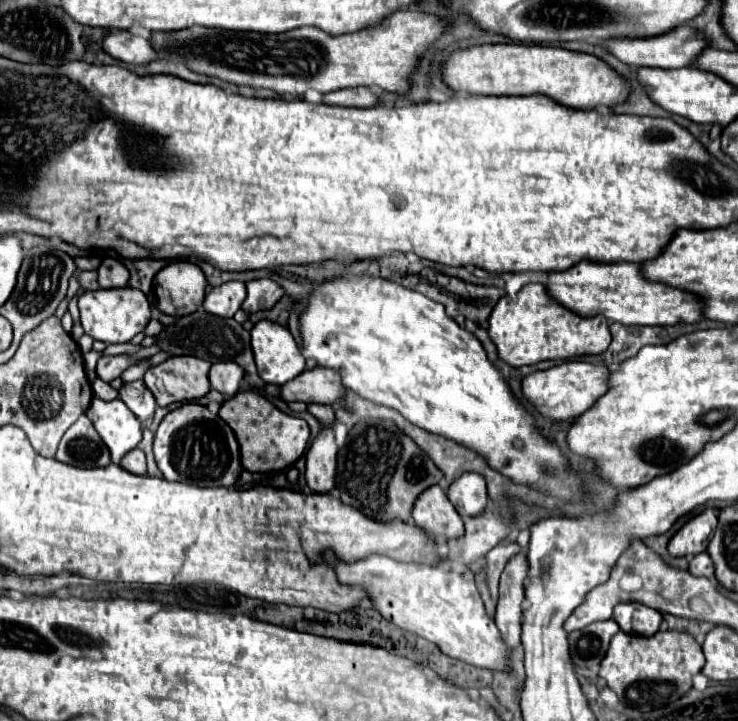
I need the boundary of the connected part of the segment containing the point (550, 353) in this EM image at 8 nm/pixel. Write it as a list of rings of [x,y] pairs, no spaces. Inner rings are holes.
[[[541,283],[525,285],[513,299],[503,295],[489,317],[489,337],[497,345],[499,357],[513,365],[535,365],[545,359],[573,359],[579,355],[599,355],[611,343],[609,321],[603,315],[581,317],[559,305]]]

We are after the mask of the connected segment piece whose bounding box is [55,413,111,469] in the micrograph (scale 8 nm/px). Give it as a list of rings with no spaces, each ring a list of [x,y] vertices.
[[[83,413],[63,435],[57,455],[57,461],[77,465],[77,467],[105,467],[109,465],[109,449],[97,435],[93,423]]]

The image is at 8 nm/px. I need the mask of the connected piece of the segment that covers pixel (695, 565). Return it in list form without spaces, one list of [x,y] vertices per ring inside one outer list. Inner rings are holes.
[[[703,551],[701,555],[695,555],[695,559],[689,563],[689,573],[697,575],[697,577],[707,577],[707,579],[715,581],[713,561],[711,561],[711,557],[709,557],[707,551]]]

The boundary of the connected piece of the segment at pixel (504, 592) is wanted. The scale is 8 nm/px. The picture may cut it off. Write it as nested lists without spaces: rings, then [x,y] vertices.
[[[525,553],[513,555],[501,573],[499,601],[495,613],[495,625],[503,635],[509,651],[521,643],[521,615],[523,615],[523,585],[527,579],[529,563]]]

